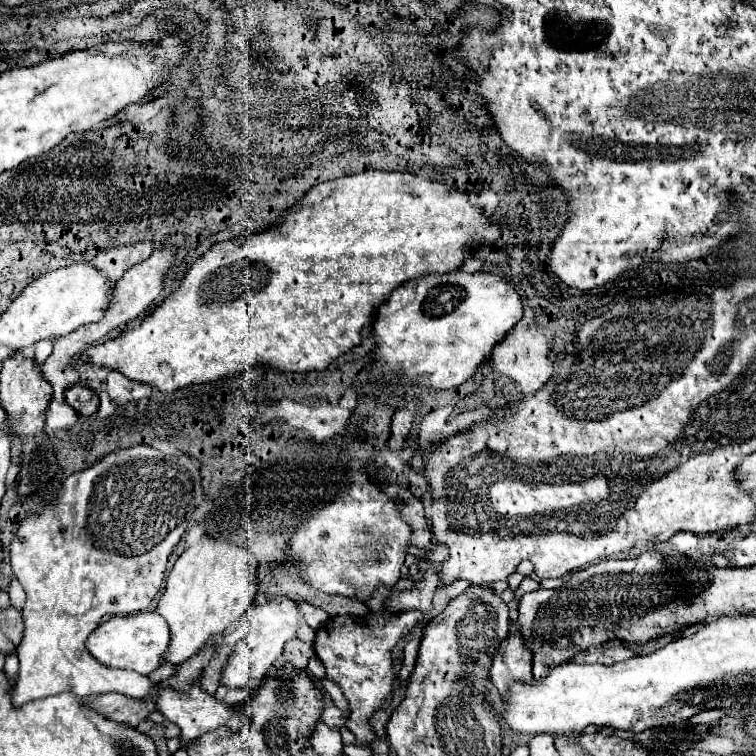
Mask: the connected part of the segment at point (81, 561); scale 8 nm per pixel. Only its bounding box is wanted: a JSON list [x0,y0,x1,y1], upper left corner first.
[11,445,245,749]

